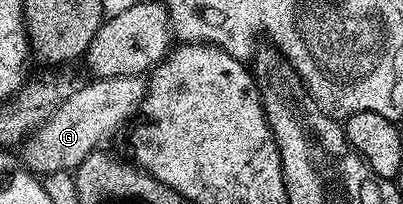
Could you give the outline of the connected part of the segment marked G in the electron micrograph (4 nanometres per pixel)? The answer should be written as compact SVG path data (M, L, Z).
M101 77L88 80L88 85L76 88L58 112L36 129L22 146L21 160L32 173L42 175L53 171L72 171L91 153L98 141L115 133L131 116L136 116L145 96L145 81L137 77Z

